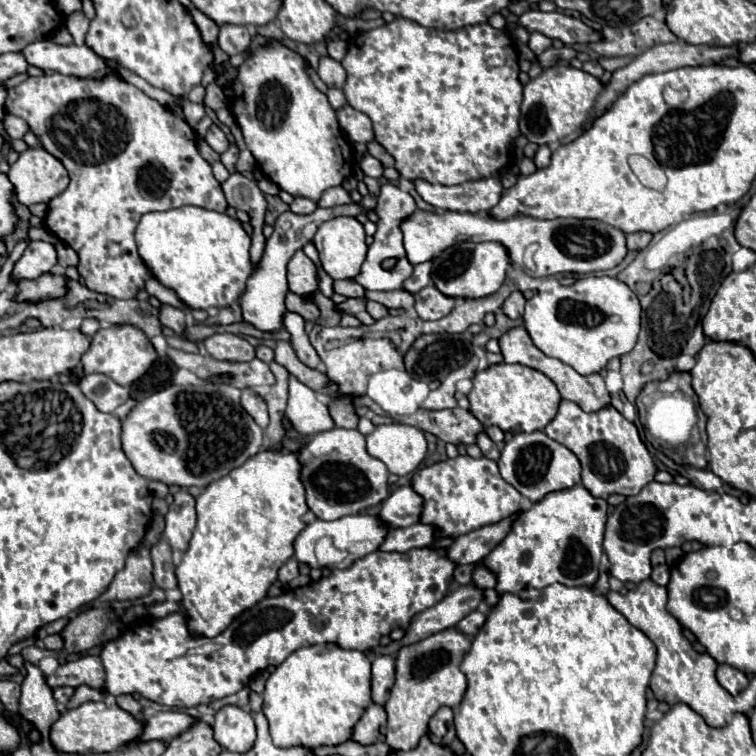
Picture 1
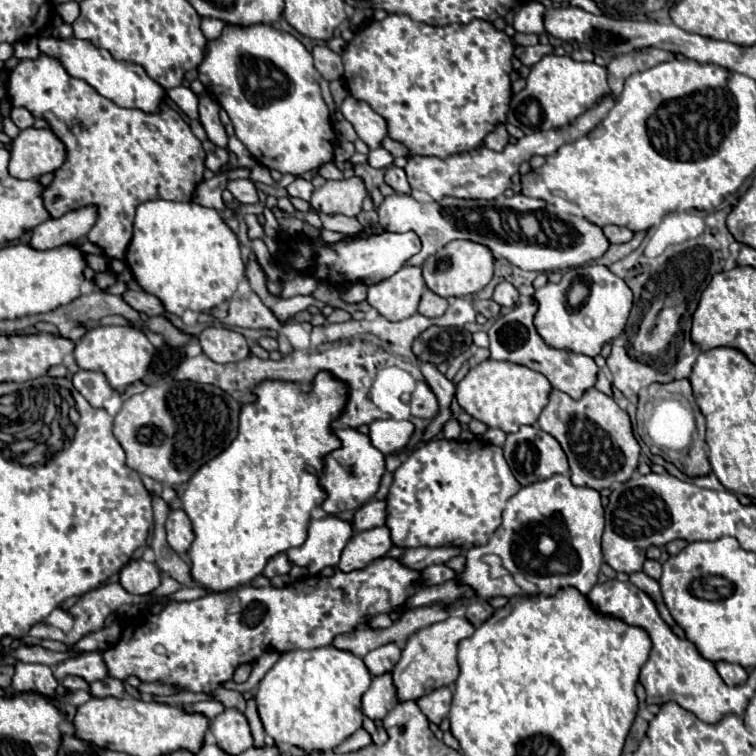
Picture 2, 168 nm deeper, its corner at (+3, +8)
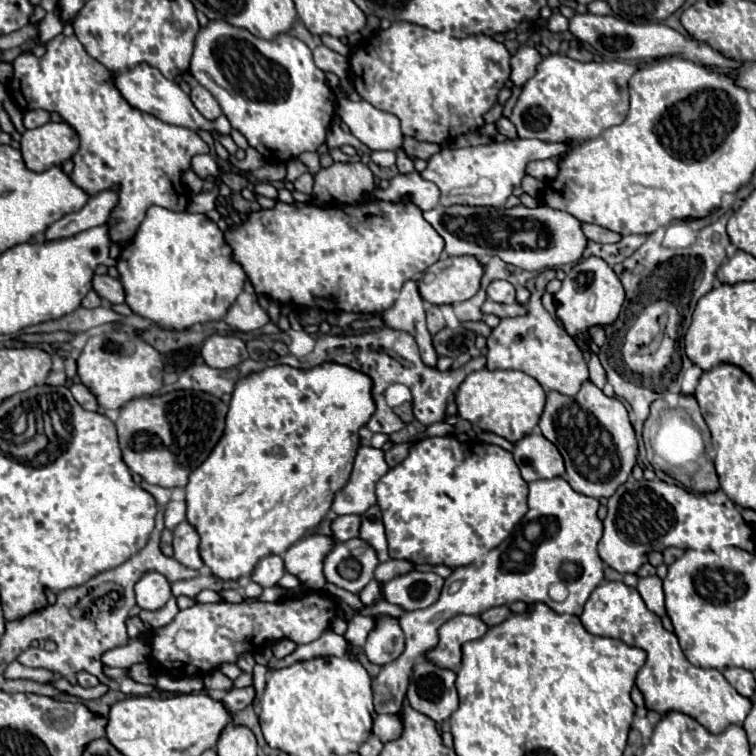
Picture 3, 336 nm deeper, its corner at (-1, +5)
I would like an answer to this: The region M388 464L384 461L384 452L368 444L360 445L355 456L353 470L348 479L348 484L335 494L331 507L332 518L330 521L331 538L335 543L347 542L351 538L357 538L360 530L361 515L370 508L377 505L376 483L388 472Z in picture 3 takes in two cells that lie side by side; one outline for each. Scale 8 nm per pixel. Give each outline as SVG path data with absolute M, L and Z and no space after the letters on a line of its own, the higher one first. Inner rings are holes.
M368 444L360 445L348 484L335 494L332 516L361 516L370 506L377 505L376 483L388 470L383 450Z
M335 515L330 521L331 538L335 543L347 542L351 538L357 538L360 530L361 516Z

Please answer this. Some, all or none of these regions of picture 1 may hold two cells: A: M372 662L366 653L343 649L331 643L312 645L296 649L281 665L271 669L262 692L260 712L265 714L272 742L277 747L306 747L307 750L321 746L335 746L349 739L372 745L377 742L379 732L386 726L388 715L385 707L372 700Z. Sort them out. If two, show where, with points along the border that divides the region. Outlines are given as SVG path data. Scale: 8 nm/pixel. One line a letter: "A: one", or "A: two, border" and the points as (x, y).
A: two, border (373, 701), (355, 723), (351, 731), (351, 738)

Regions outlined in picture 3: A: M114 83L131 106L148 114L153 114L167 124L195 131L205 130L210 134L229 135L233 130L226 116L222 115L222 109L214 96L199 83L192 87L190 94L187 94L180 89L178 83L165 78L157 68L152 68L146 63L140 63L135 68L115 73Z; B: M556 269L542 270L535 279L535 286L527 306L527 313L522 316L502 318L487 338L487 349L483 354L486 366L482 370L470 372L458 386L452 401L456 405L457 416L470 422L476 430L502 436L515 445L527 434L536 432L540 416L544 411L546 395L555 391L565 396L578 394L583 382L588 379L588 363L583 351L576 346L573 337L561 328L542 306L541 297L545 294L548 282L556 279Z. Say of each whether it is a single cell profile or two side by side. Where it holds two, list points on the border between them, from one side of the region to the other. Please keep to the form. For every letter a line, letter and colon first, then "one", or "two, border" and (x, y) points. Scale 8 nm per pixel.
A: two, border (189, 94), (193, 105), (205, 117), (214, 118), (221, 115)
B: two, border (485, 367), (489, 369), (519, 369), (527, 373), (547, 392)

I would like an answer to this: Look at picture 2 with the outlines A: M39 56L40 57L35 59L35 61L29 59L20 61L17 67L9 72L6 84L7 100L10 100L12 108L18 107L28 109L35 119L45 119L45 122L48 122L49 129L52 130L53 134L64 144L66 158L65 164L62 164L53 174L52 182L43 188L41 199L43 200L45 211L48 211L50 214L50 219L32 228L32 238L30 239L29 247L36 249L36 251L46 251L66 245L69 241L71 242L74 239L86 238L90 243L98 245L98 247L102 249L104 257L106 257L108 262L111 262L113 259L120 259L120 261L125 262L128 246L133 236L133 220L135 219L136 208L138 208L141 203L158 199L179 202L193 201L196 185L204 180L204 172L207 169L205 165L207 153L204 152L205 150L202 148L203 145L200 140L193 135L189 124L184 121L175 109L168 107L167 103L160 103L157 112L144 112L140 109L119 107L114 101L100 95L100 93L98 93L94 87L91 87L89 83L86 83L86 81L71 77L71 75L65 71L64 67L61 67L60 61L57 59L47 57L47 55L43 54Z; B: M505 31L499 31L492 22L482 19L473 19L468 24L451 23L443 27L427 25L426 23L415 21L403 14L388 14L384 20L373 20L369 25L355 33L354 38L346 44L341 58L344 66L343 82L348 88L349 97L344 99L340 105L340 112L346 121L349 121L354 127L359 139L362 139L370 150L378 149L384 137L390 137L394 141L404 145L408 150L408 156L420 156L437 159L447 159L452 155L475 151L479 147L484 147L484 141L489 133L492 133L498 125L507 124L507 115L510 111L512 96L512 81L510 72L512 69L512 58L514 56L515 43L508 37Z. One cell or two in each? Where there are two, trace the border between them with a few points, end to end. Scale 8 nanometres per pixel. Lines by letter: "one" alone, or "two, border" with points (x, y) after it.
A: two, border (50, 218), (91, 205), (96, 210), (96, 217), (86, 237)
B: two, border (350, 96), (363, 100), (385, 120), (387, 136)

